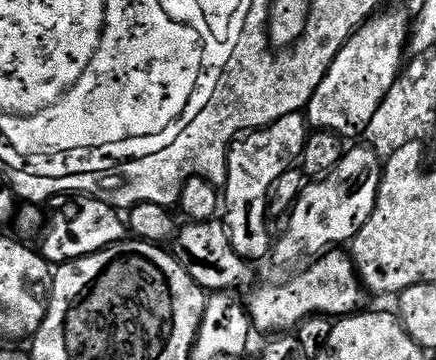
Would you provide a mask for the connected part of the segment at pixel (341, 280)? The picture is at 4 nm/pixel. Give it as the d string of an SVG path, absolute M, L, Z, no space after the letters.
M333 248L320 255L302 274L297 274L286 286L265 286L247 298L247 311L252 329L289 332L298 327L305 318L313 315L348 316L360 311L363 287L357 277L353 259L344 249Z

